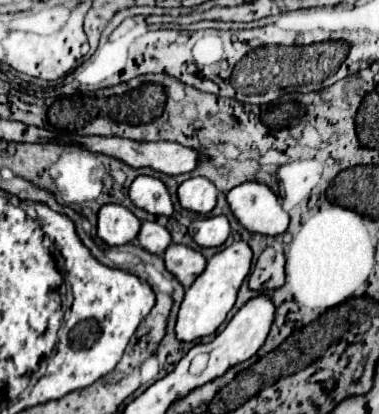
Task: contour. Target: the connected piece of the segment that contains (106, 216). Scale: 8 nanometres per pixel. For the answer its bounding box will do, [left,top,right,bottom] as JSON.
[97,204,141,246]

